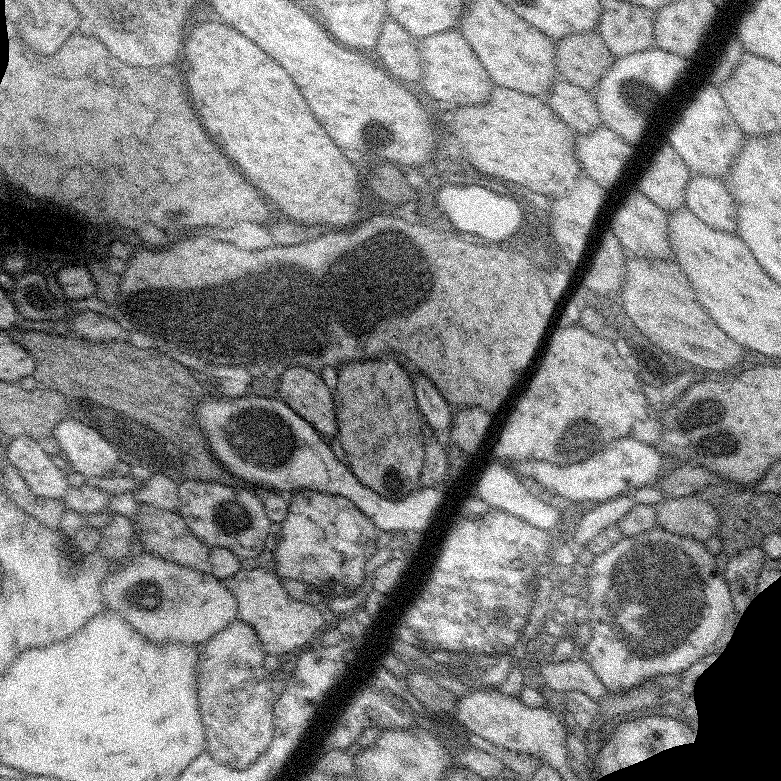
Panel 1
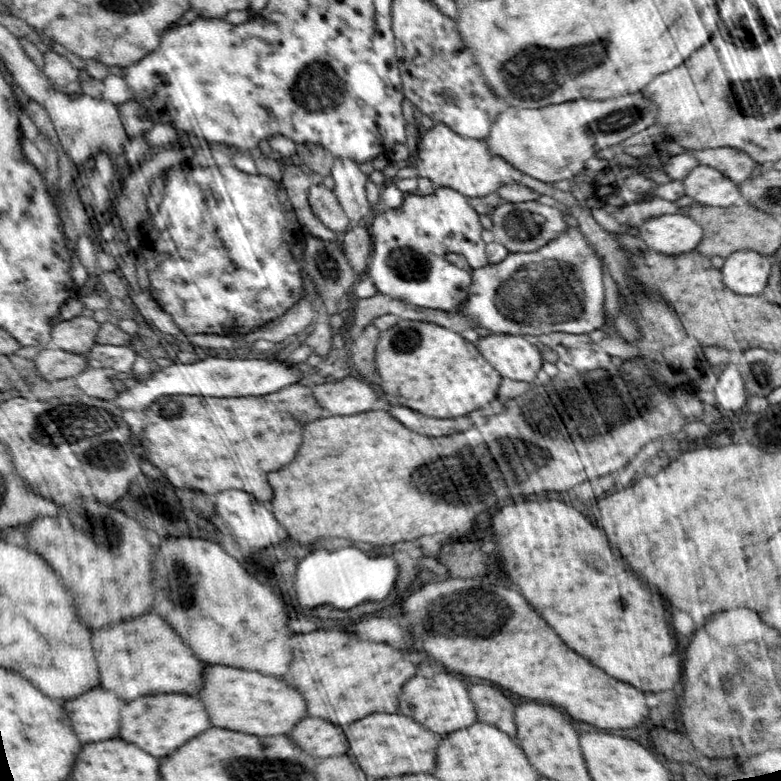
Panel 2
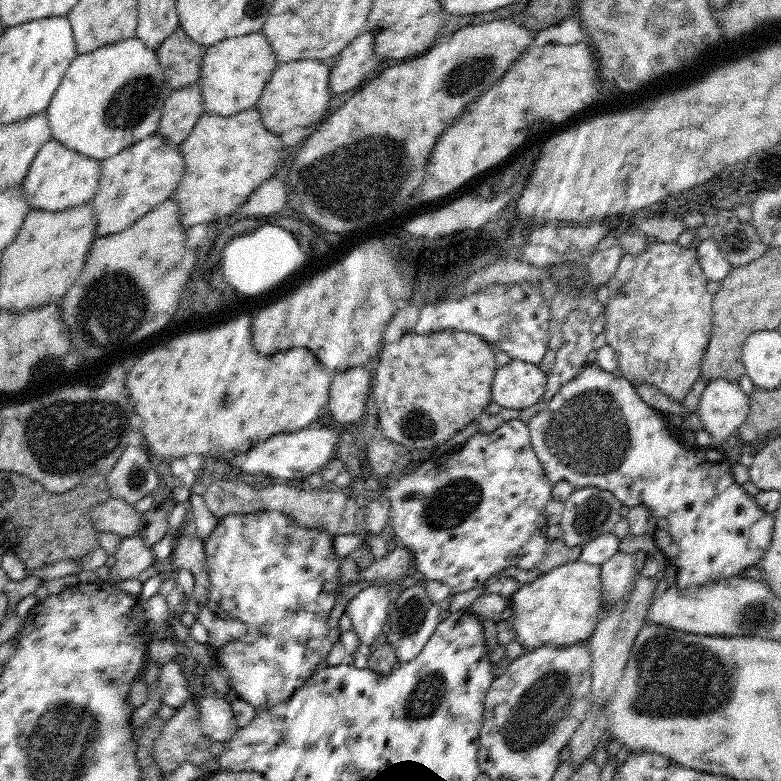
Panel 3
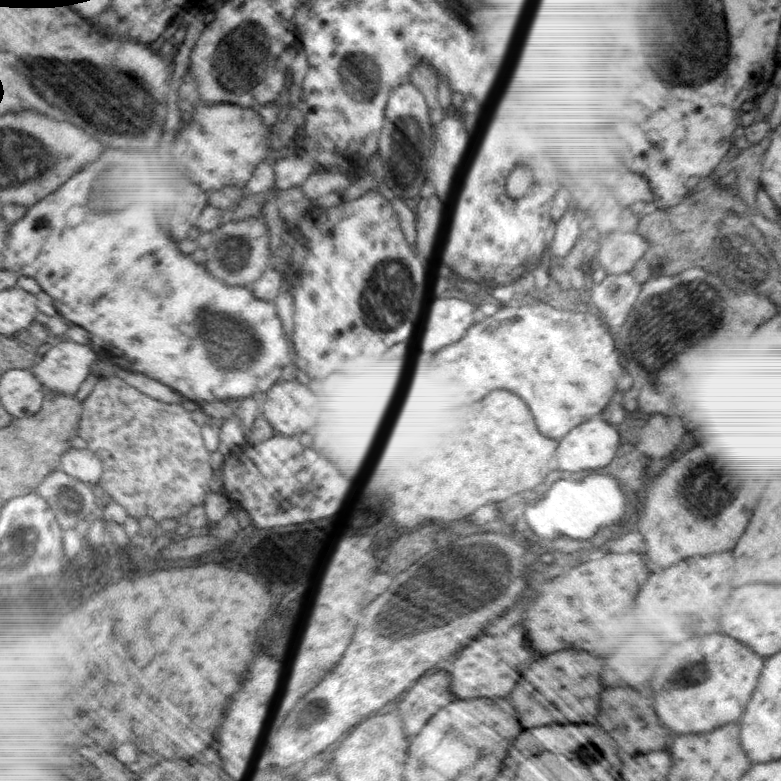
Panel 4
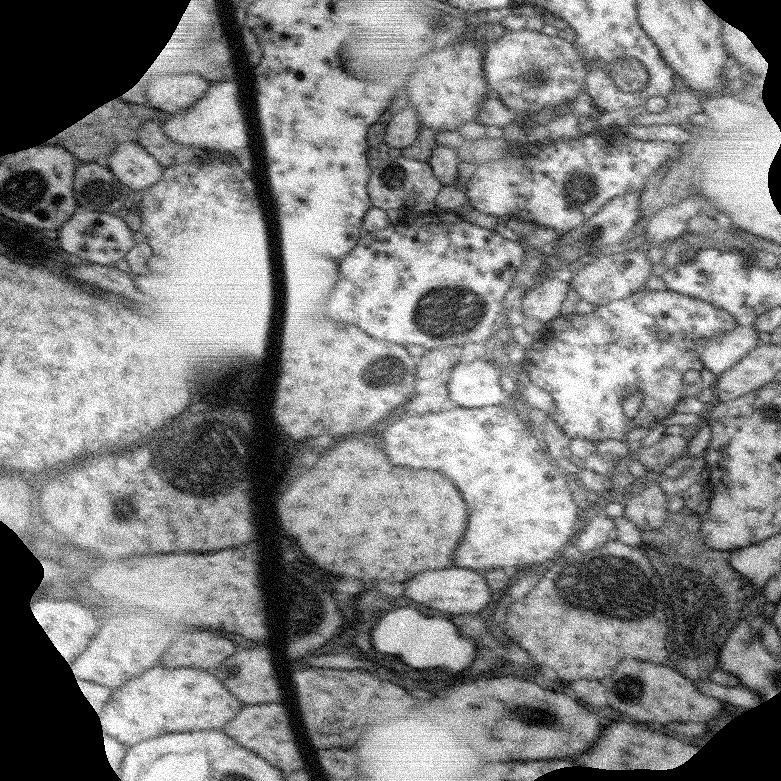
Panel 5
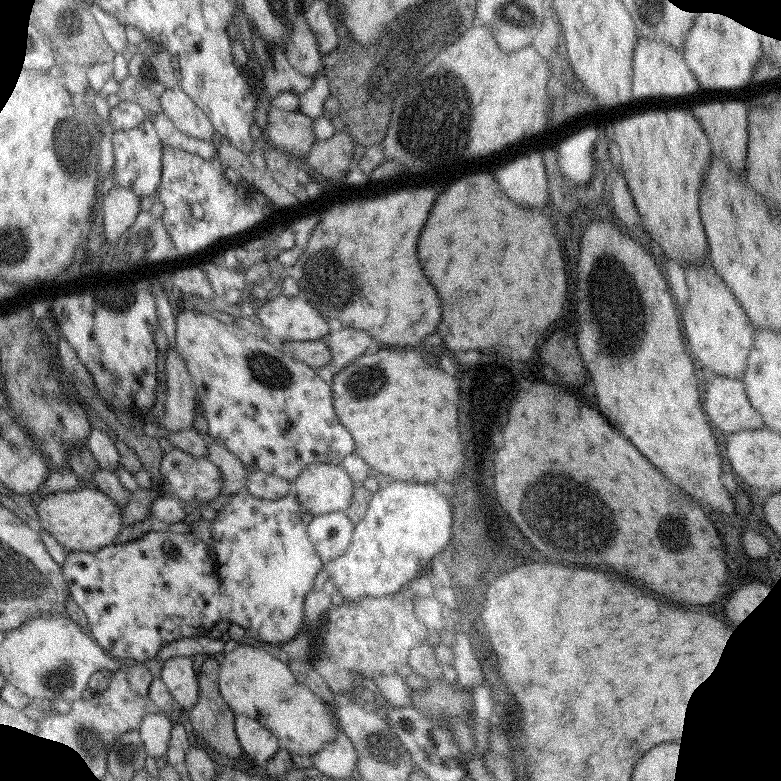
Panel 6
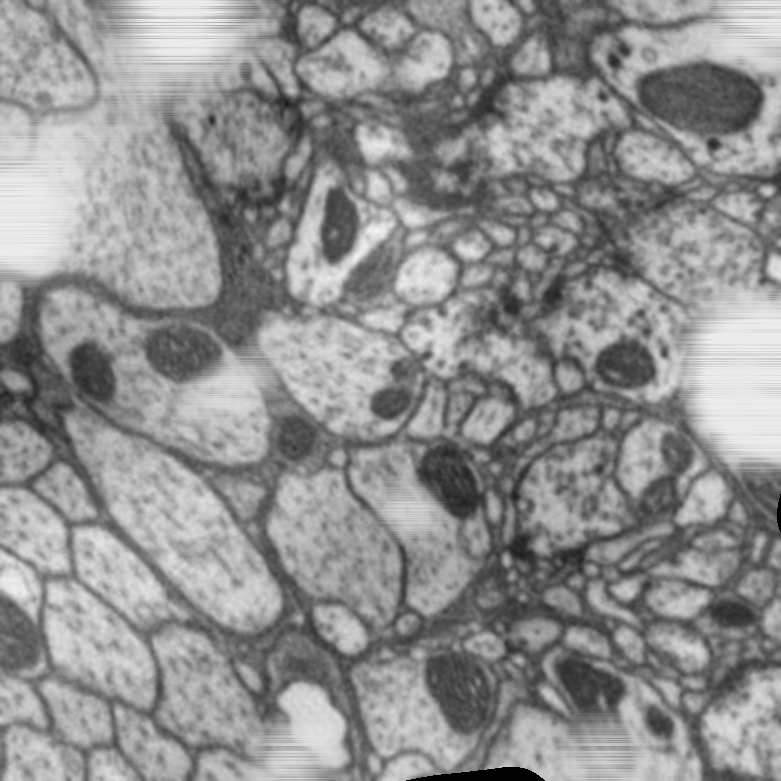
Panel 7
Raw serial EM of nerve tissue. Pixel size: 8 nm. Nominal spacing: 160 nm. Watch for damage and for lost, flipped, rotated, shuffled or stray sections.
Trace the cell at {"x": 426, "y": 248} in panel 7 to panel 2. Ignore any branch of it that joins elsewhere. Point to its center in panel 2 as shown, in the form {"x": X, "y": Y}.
{"x": 513, "y": 357}

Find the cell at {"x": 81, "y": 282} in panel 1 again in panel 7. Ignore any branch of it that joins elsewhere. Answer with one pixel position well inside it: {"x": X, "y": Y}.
{"x": 314, "y": 25}

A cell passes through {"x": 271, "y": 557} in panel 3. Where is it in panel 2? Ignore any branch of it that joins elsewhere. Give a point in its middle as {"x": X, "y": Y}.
{"x": 225, "y": 253}

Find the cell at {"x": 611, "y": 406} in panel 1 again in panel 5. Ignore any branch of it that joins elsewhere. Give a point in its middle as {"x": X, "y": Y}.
{"x": 523, "y": 510}

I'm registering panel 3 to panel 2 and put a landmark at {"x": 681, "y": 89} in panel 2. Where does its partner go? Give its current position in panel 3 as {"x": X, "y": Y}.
{"x": 763, "y": 598}

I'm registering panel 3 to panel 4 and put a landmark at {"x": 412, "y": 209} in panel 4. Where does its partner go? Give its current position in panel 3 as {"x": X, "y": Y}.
{"x": 396, "y": 582}

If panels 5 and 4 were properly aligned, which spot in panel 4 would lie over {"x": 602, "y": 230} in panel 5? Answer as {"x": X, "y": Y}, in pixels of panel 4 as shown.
{"x": 413, "y": 111}

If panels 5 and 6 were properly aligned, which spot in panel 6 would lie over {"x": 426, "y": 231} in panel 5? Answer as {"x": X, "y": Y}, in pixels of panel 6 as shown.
{"x": 217, "y": 429}

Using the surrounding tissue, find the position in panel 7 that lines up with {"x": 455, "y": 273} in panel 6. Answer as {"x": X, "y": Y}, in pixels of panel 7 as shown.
{"x": 365, "y": 518}

